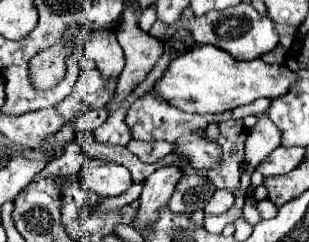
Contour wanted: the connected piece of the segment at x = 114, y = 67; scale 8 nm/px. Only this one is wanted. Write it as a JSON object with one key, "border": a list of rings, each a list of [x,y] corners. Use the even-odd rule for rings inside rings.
{"border":[[[94,30],[86,36],[84,54],[90,56],[104,78],[112,78],[124,68],[124,52],[112,30]]]}

